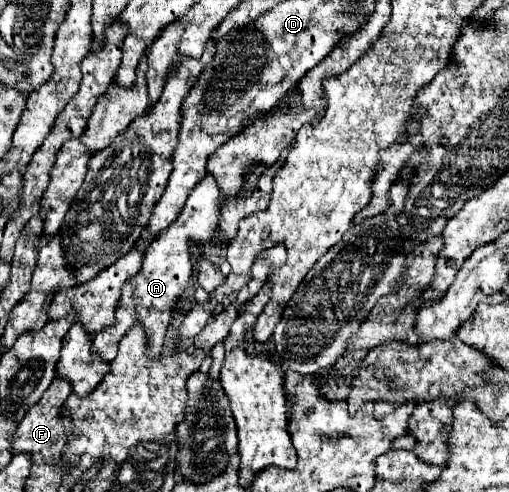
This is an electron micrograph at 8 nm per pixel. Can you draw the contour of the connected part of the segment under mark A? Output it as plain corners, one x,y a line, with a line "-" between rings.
206,175
202,179
202,183
198,183
198,187
194,187
194,191
190,193
178,219
150,243
150,247
144,253
142,269
138,271
138,275
124,283
122,293
120,293
118,311
116,311
116,321
106,331
94,335
92,355
100,357
102,361
112,361
118,351
118,341
124,337
124,333
132,325
140,323
148,337
148,355
152,359
158,359
158,355
162,353
166,329
170,325
172,309
174,309
178,297
186,291
190,277
192,277
192,261
194,259
190,259
188,241
194,239
196,243
202,243
202,241
208,241
218,231
218,223
220,223
218,197
220,197
220,191
218,191
216,179
212,175

